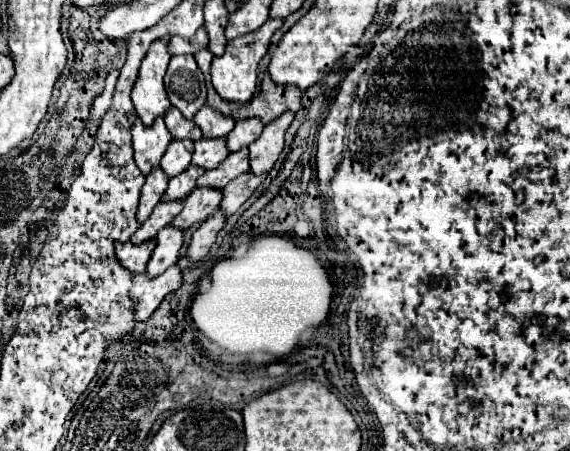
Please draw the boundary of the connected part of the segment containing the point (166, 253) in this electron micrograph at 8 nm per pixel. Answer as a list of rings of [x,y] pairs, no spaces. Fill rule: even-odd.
[[[167,224],[165,228],[161,228],[161,232],[157,234],[157,248],[153,250],[153,256],[147,264],[147,274],[159,276],[169,266],[177,264],[183,242],[185,242],[185,234],[181,228],[173,224]]]

